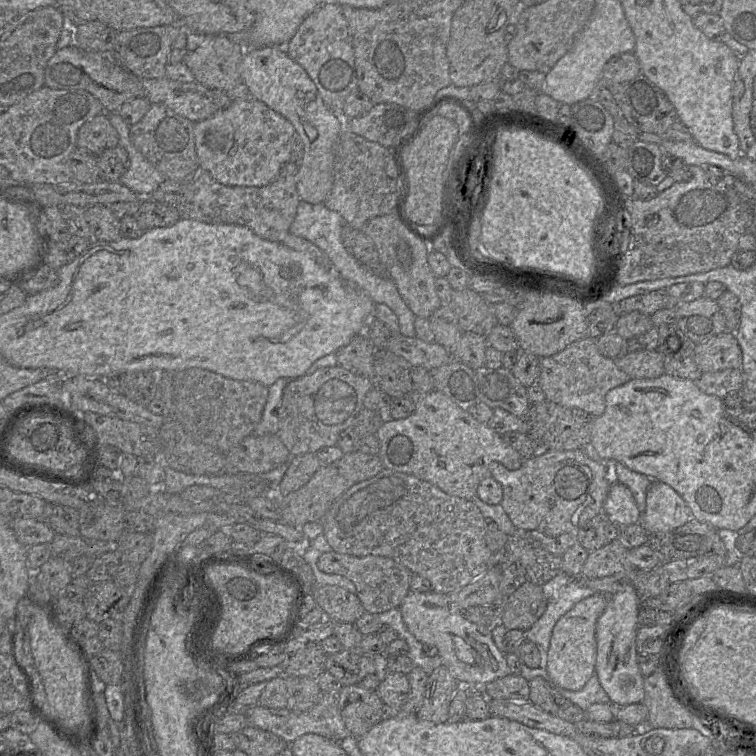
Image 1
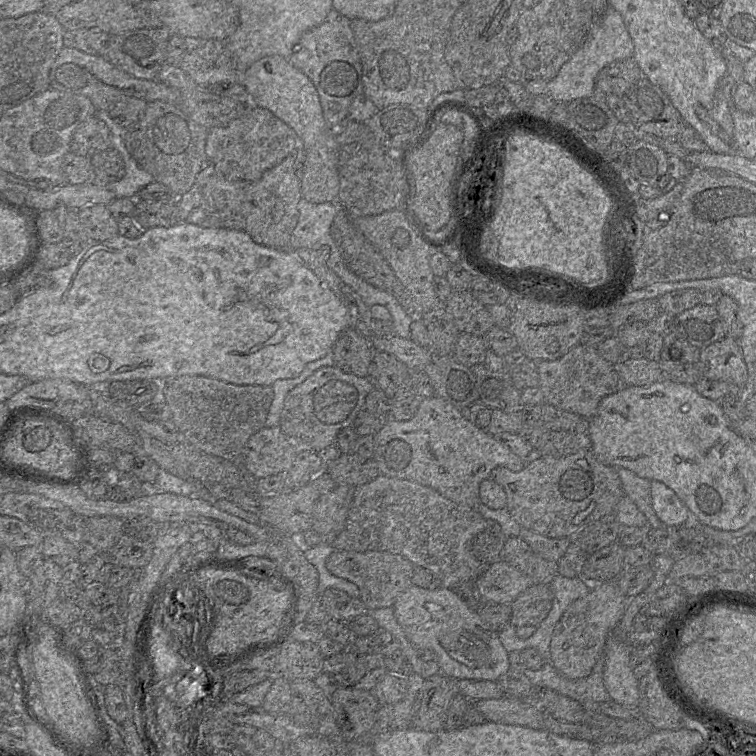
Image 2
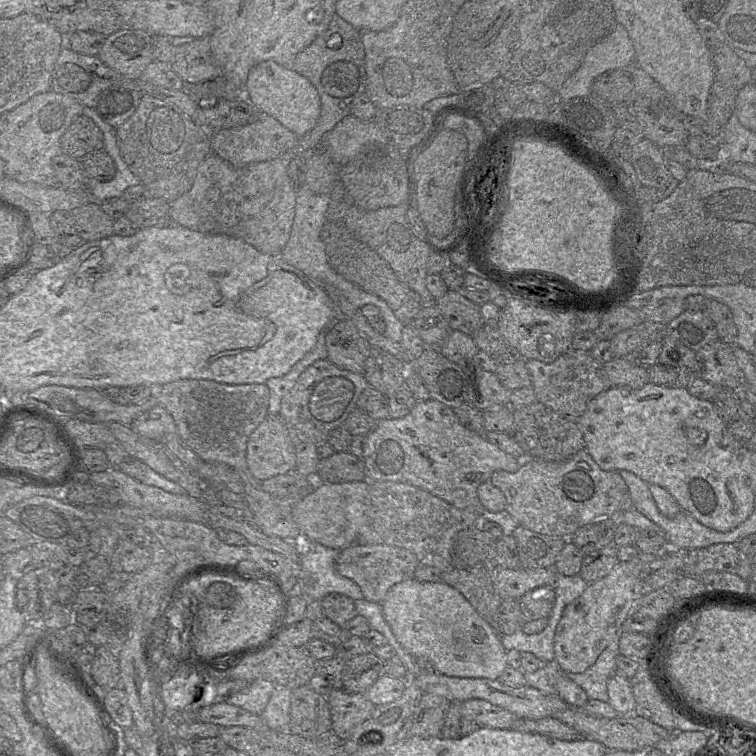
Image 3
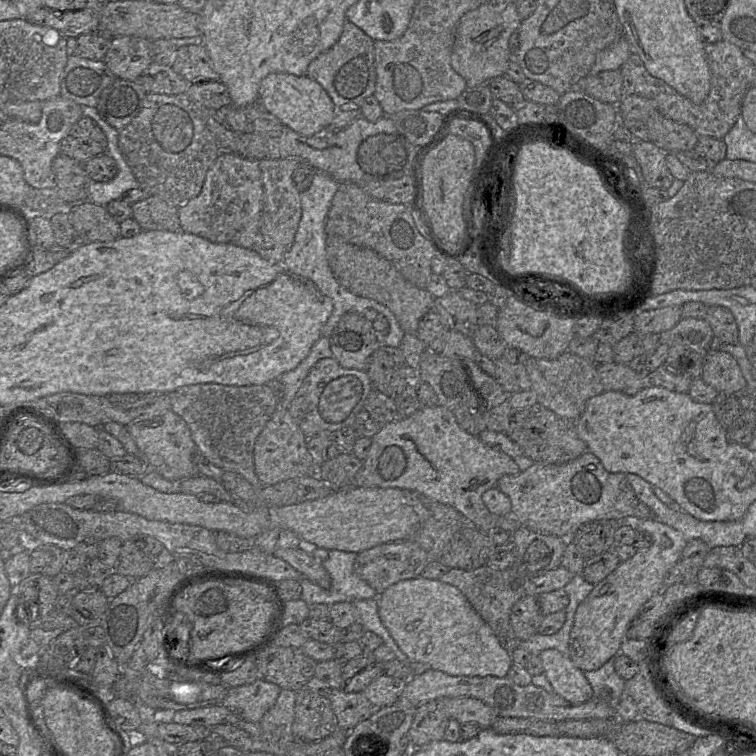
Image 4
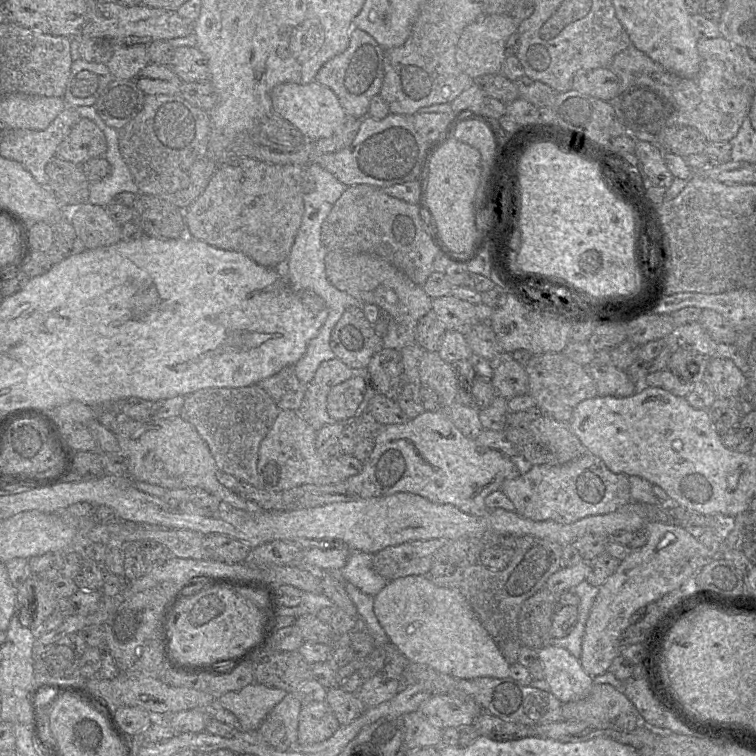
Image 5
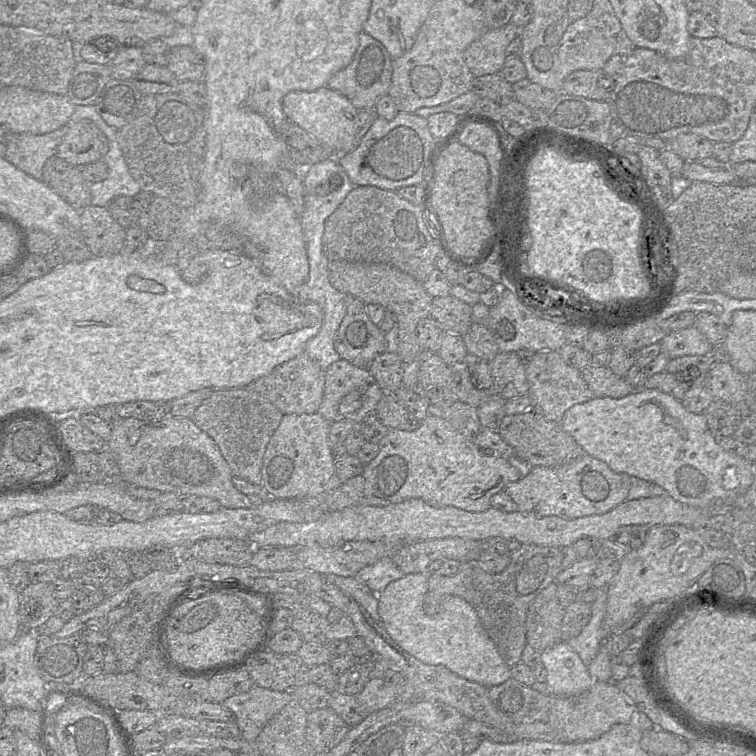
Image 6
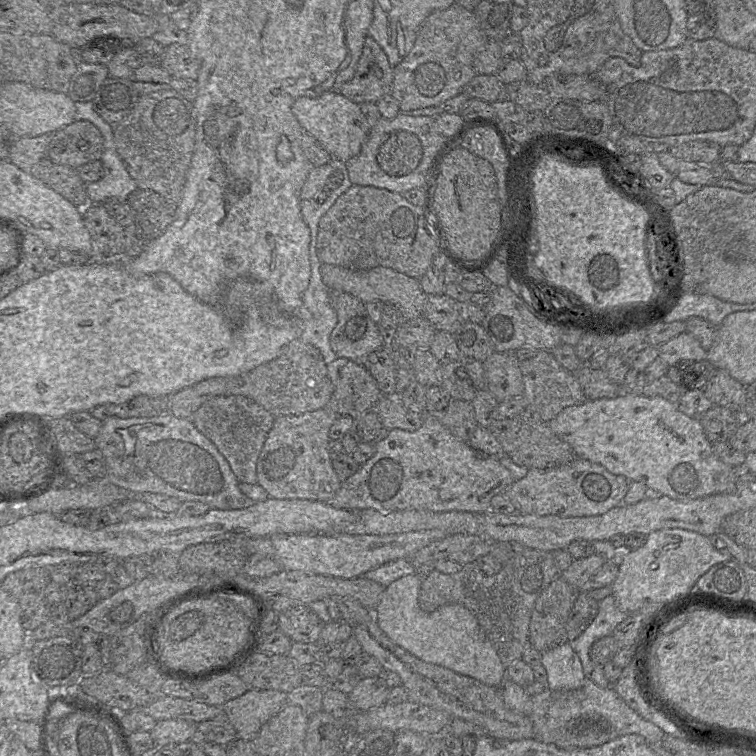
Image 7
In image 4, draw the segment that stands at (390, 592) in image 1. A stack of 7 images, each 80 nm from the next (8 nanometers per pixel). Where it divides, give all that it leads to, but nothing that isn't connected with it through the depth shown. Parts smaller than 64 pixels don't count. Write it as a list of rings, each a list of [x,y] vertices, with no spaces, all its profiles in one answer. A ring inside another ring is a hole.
[[[414,541],[390,542],[375,546],[357,554],[355,573],[368,583],[377,593],[382,594],[393,584],[406,579],[421,576],[424,568],[430,562],[429,554]]]

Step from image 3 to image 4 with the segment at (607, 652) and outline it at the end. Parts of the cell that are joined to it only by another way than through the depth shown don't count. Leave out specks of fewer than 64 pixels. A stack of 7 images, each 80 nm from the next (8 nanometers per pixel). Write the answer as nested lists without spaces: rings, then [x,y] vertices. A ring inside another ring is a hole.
[[[615,657],[609,659],[602,667],[584,672],[584,676],[593,690],[593,699],[603,699],[615,707],[625,692],[625,680],[615,671]]]

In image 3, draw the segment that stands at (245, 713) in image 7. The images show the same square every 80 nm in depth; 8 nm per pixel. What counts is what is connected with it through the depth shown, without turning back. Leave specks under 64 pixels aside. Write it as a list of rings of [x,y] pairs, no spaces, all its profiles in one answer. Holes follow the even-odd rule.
[[[259,678],[249,684],[242,691],[228,697],[225,702],[238,706],[256,715],[261,715],[265,709],[275,684],[266,678]]]

